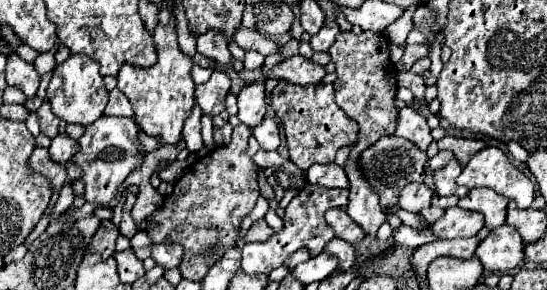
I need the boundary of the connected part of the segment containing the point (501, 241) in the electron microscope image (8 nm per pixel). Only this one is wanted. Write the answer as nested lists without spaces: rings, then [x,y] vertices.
[[[500,225],[476,247],[474,257],[480,259],[490,273],[512,271],[524,259],[524,241],[512,225]]]

